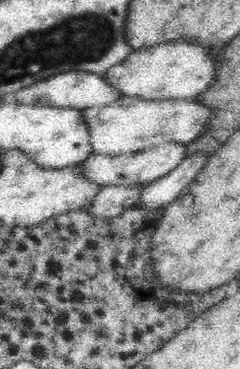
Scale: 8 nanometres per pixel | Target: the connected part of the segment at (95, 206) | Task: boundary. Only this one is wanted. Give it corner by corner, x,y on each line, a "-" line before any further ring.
106,185
91,201
89,214
96,217
114,217
124,213
128,208
134,208
140,197
141,191
147,185

